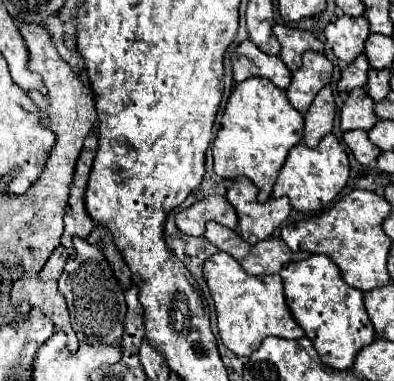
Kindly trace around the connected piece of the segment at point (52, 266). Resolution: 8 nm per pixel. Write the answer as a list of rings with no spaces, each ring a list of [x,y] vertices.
[[[61,244],[53,250],[53,256],[47,260],[47,264],[43,266],[43,270],[39,272],[39,278],[41,280],[59,280],[63,268],[65,268],[65,262],[67,262],[67,248],[63,248]]]

